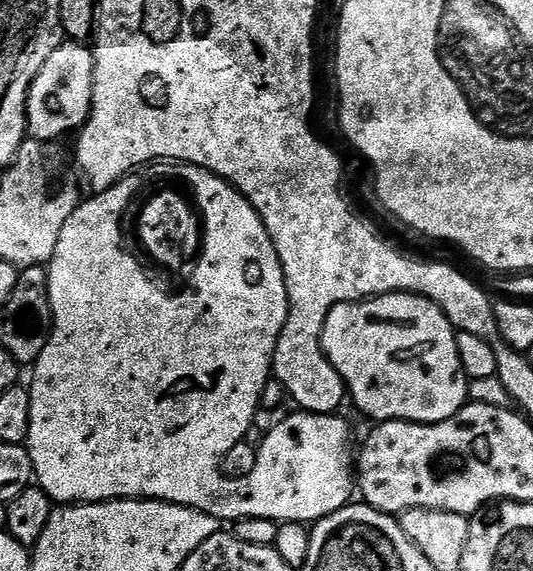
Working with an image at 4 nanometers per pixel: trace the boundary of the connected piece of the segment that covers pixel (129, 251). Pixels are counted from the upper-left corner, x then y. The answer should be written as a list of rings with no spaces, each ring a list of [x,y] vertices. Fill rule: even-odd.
[[[156,164],[156,165],[153,165],[153,166],[152,166],[152,167],[151,167],[151,169],[149,169],[149,170],[148,170],[148,171],[147,171],[147,173],[148,173],[148,172],[149,172],[149,174],[148,174],[148,178],[149,178],[149,179],[148,179],[148,178],[143,178],[143,176],[142,176],[142,175],[143,175],[143,173],[140,173],[140,172],[133,172],[133,173],[131,173],[131,174],[129,174],[129,175],[128,175],[128,177],[127,177],[127,178],[124,178],[124,179],[123,179],[123,180],[121,180],[121,182],[115,182],[115,183],[114,183],[114,185],[112,185],[112,186],[111,186],[111,188],[110,188],[110,189],[109,189],[109,190],[103,190],[103,191],[102,191],[102,193],[100,193],[100,194],[92,194],[92,195],[91,195],[91,196],[88,196],[88,197],[85,197],[85,198],[84,198],[84,199],[83,199],[83,201],[81,201],[81,204],[80,204],[80,206],[79,206],[79,207],[78,207],[78,208],[77,208],[77,210],[76,210],[76,211],[74,211],[74,213],[73,213],[73,215],[72,215],[72,216],[70,216],[70,220],[67,220],[67,222],[66,222],[66,224],[65,224],[65,227],[64,227],[64,228],[62,228],[62,234],[61,234],[61,236],[60,236],[60,237],[58,237],[58,244],[57,244],[57,247],[56,247],[56,249],[54,249],[54,254],[53,254],[53,256],[52,256],[52,259],[51,259],[51,261],[50,261],[50,262],[48,262],[48,263],[47,263],[47,266],[46,266],[46,269],[47,269],[47,271],[48,271],[48,291],[49,291],[49,292],[50,292],[50,304],[51,304],[51,305],[52,305],[52,335],[51,335],[51,336],[50,336],[50,340],[49,340],[49,341],[48,341],[48,343],[47,343],[47,344],[46,344],[46,348],[45,348],[45,349],[44,349],[44,351],[43,351],[43,352],[42,352],[42,356],[41,356],[41,357],[40,357],[40,359],[39,359],[39,360],[38,360],[38,361],[36,361],[36,363],[35,363],[35,364],[34,364],[34,369],[33,369],[33,370],[36,370],[36,371],[34,371],[34,372],[33,372],[33,374],[32,374],[32,386],[31,386],[31,385],[30,385],[30,389],[29,389],[29,390],[28,390],[28,395],[29,395],[29,396],[30,396],[30,432],[29,432],[29,433],[28,433],[28,440],[27,440],[27,443],[26,443],[26,445],[27,445],[27,447],[28,447],[28,455],[29,455],[29,456],[30,456],[30,460],[31,460],[31,461],[32,461],[32,472],[33,472],[33,475],[34,475],[34,478],[35,478],[35,481],[36,481],[36,482],[37,482],[37,483],[38,483],[38,485],[39,485],[39,487],[40,487],[40,489],[41,489],[41,490],[45,490],[45,491],[46,491],[46,493],[47,493],[47,494],[48,494],[48,497],[49,497],[49,498],[51,498],[51,499],[52,499],[52,501],[53,501],[53,503],[56,503],[56,504],[87,504],[87,503],[90,503],[90,502],[114,502],[114,501],[117,501],[117,500],[140,500],[140,499],[144,499],[144,500],[151,500],[151,501],[154,501],[154,502],[169,502],[169,503],[170,503],[170,504],[171,504],[171,506],[189,506],[189,508],[190,508],[190,509],[191,509],[191,510],[197,510],[197,511],[198,511],[198,512],[206,512],[206,513],[207,513],[207,514],[209,514],[209,515],[210,515],[210,516],[212,516],[212,517],[213,517],[213,518],[214,518],[214,519],[218,519],[218,520],[219,520],[219,521],[220,521],[220,522],[221,522],[221,523],[222,523],[222,524],[228,524],[228,522],[229,522],[229,524],[235,524],[235,523],[237,523],[237,522],[239,522],[239,521],[240,521],[240,520],[242,520],[242,519],[270,519],[270,520],[272,520],[272,521],[273,521],[273,522],[278,522],[278,523],[281,523],[281,522],[303,522],[303,523],[305,523],[305,524],[314,524],[314,523],[316,523],[316,522],[318,522],[318,521],[320,521],[320,520],[321,520],[321,519],[323,519],[323,518],[325,518],[325,517],[326,517],[326,516],[328,516],[328,515],[332,515],[332,514],[333,514],[333,513],[334,513],[334,512],[336,512],[336,511],[338,511],[338,510],[341,510],[341,509],[342,509],[342,507],[344,507],[344,506],[347,506],[347,505],[349,505],[349,504],[350,504],[350,503],[351,503],[351,500],[352,500],[352,499],[353,499],[353,498],[351,498],[351,496],[352,496],[352,494],[353,494],[353,496],[354,496],[354,491],[355,491],[355,488],[356,488],[356,473],[355,473],[355,463],[356,463],[356,460],[355,460],[355,457],[354,457],[354,446],[353,446],[353,450],[352,450],[352,436],[351,436],[351,434],[350,434],[350,428],[349,428],[349,426],[348,426],[348,424],[347,424],[347,422],[346,422],[346,421],[344,421],[344,420],[342,420],[342,419],[340,419],[340,416],[339,416],[339,415],[336,415],[336,414],[335,414],[335,415],[317,415],[317,414],[309,414],[309,413],[307,413],[307,412],[295,412],[295,413],[296,413],[296,414],[294,414],[294,415],[292,415],[292,416],[290,416],[290,417],[288,417],[288,418],[286,418],[286,419],[284,419],[284,420],[282,420],[282,421],[280,421],[280,422],[279,422],[279,423],[278,423],[278,424],[277,424],[277,425],[276,425],[276,426],[275,426],[275,427],[274,427],[274,428],[273,428],[273,429],[272,429],[272,430],[271,430],[271,428],[270,428],[270,429],[269,429],[269,430],[268,430],[268,431],[267,431],[267,432],[266,432],[266,433],[265,433],[265,436],[264,436],[264,439],[263,439],[263,441],[262,441],[262,442],[261,442],[261,443],[260,443],[260,445],[259,445],[259,446],[258,446],[258,447],[257,447],[257,454],[256,454],[256,460],[255,460],[255,464],[254,464],[254,469],[253,469],[253,471],[251,471],[251,472],[250,472],[250,473],[249,473],[249,475],[248,475],[248,476],[242,476],[242,477],[228,477],[228,476],[226,476],[226,475],[225,475],[225,474],[224,474],[224,473],[223,473],[223,472],[221,472],[221,471],[220,471],[220,465],[221,465],[221,464],[222,464],[222,460],[223,460],[223,459],[224,459],[224,454],[225,454],[225,453],[226,453],[226,452],[230,452],[230,448],[234,448],[234,444],[238,444],[238,443],[239,443],[239,442],[243,442],[243,441],[244,441],[244,437],[245,437],[245,436],[246,436],[246,430],[247,430],[247,429],[248,429],[248,428],[250,428],[250,427],[251,427],[251,426],[252,426],[252,425],[253,425],[253,424],[254,424],[254,423],[255,423],[255,422],[256,422],[256,421],[257,421],[257,418],[256,418],[256,413],[258,413],[258,412],[259,412],[259,410],[260,410],[260,406],[261,406],[261,410],[262,410],[262,403],[263,403],[263,402],[264,402],[264,401],[265,401],[265,398],[266,398],[266,391],[267,391],[267,390],[268,390],[268,389],[269,389],[269,386],[270,386],[270,379],[271,379],[271,378],[272,378],[272,377],[273,377],[273,372],[272,372],[272,357],[273,357],[273,356],[274,356],[274,348],[275,348],[275,347],[276,347],[276,345],[277,345],[277,344],[278,344],[278,336],[279,336],[279,335],[280,335],[280,333],[281,333],[281,332],[282,332],[282,328],[283,328],[283,327],[284,327],[284,325],[285,325],[285,324],[286,324],[286,316],[287,316],[287,315],[288,315],[288,293],[287,293],[287,292],[286,292],[286,280],[285,280],[285,279],[284,279],[284,273],[283,273],[283,272],[282,272],[282,264],[281,264],[281,263],[280,263],[280,261],[279,261],[279,260],[278,260],[278,252],[277,252],[277,251],[276,251],[276,249],[275,249],[275,248],[274,248],[274,244],[273,244],[273,243],[272,243],[272,241],[271,241],[271,240],[270,240],[270,236],[269,236],[269,235],[268,235],[268,233],[267,233],[267,232],[266,232],[266,228],[265,228],[265,227],[264,227],[264,225],[263,225],[263,224],[262,224],[262,220],[261,220],[261,219],[260,219],[260,217],[259,217],[259,216],[258,216],[258,212],[257,212],[257,211],[256,211],[256,209],[254,209],[254,207],[253,207],[253,206],[252,206],[252,205],[251,205],[251,204],[249,204],[249,203],[248,203],[248,201],[246,201],[246,200],[245,200],[245,199],[244,199],[244,197],[242,197],[242,195],[241,195],[241,194],[240,194],[240,193],[238,193],[238,191],[237,191],[237,190],[235,190],[235,189],[234,189],[234,188],[233,188],[233,187],[232,187],[232,186],[231,186],[231,185],[230,185],[230,184],[229,184],[229,182],[225,182],[225,181],[224,181],[224,179],[222,179],[222,178],[219,178],[219,177],[218,177],[218,176],[217,176],[217,174],[211,174],[211,173],[210,173],[210,172],[209,172],[209,171],[208,171],[208,170],[201,170],[201,169],[200,169],[200,167],[198,167],[198,166],[190,166],[190,165],[187,165],[187,164],[168,164],[168,165],[164,165],[164,164]],[[164,177],[168,177],[168,186],[166,186],[166,196],[176,196],[176,198],[178,198],[178,200],[180,200],[180,202],[182,202],[182,204],[184,204],[184,206],[186,206],[186,210],[188,210],[188,214],[190,214],[190,218],[192,218],[192,222],[194,222],[194,224],[196,224],[196,226],[198,226],[198,232],[196,232],[196,234],[198,234],[198,238],[196,238],[196,244],[194,244],[194,250],[188,250],[188,254],[186,254],[186,256],[184,256],[184,258],[182,258],[182,260],[180,260],[180,262],[178,262],[178,264],[168,264],[168,262],[164,262],[164,260],[160,260],[160,258],[156,258],[156,256],[150,256],[150,252],[148,252],[148,250],[146,250],[146,248],[141,248],[141,247],[140,247],[140,246],[138,246],[138,236],[134,236],[134,220],[138,220],[138,219],[139,219],[139,218],[140,218],[140,217],[142,217],[142,210],[140,210],[140,206],[144,206],[144,205],[146,205],[146,204],[147,204],[147,202],[152,202],[152,201],[154,201],[154,200],[155,200],[155,198],[156,198],[156,186],[155,186],[155,184],[154,184],[154,183],[152,183],[152,182],[160,182],[160,181],[162,181],[162,180],[163,180],[163,178],[164,178]]]

